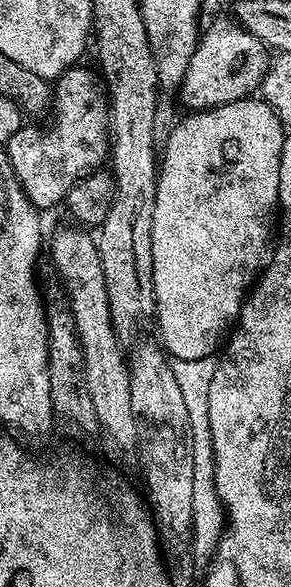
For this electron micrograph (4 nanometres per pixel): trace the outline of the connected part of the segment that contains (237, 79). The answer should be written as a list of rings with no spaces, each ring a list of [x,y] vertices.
[[[227,17],[216,18],[207,29],[205,26],[201,30],[180,90],[181,104],[183,101],[187,110],[215,109],[217,105],[247,100],[259,92],[262,76],[270,67],[272,57],[265,43],[239,25],[237,20]]]

